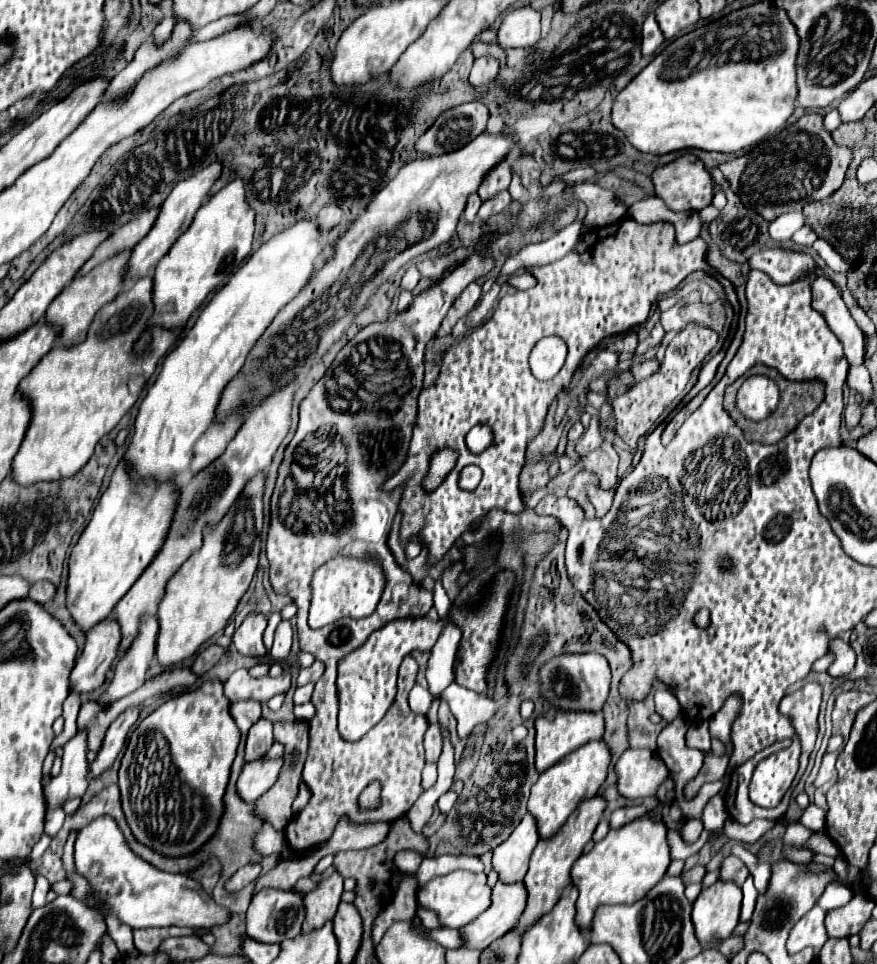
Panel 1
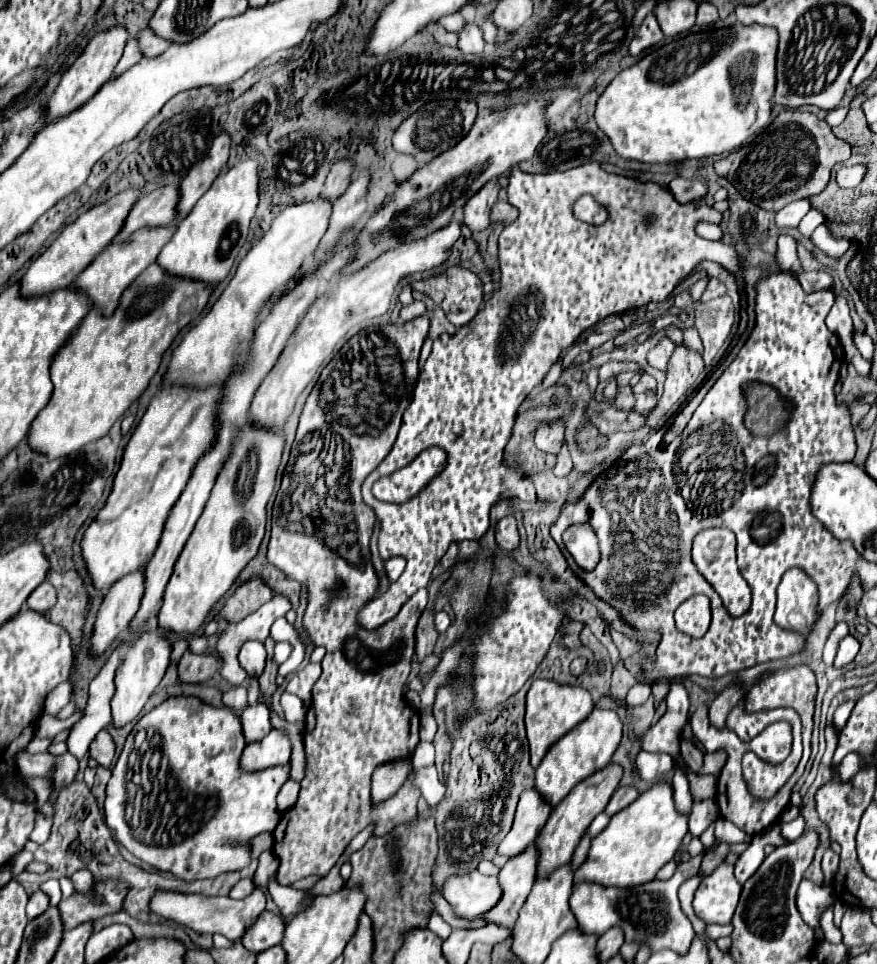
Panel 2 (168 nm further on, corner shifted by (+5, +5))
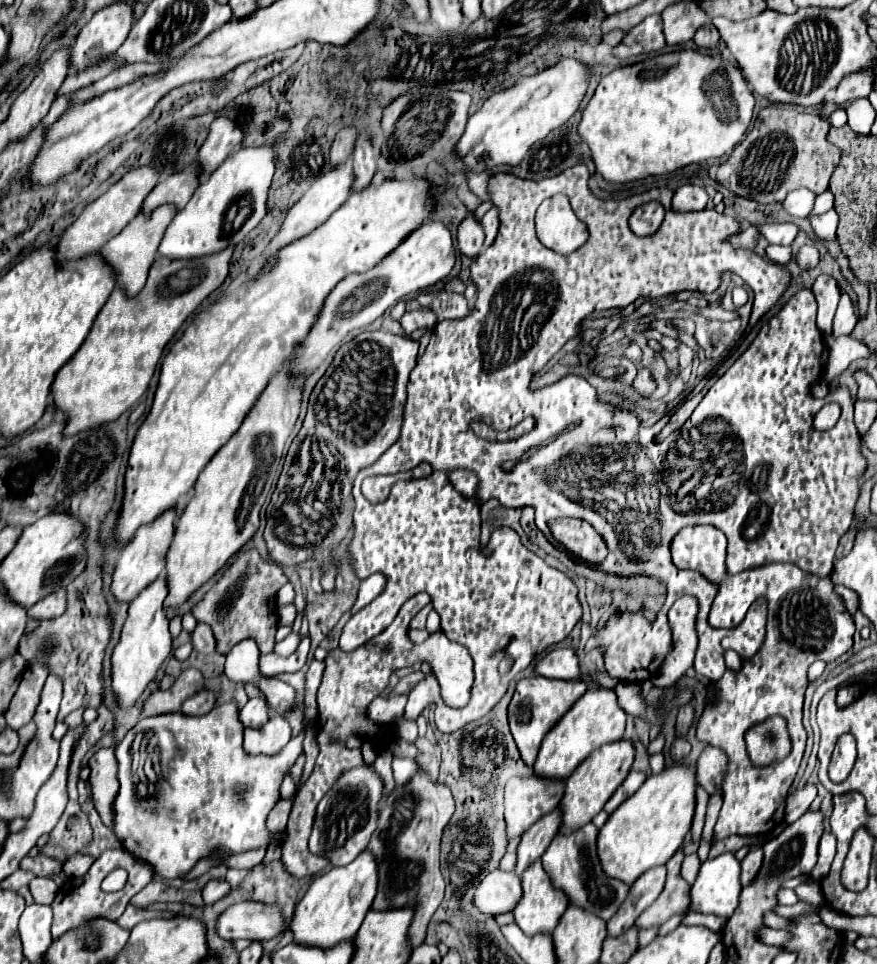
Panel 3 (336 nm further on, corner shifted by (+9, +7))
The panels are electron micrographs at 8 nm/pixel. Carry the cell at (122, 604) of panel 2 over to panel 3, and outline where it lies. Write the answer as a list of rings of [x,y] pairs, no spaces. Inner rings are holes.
[[[169,509],[153,523],[143,525],[135,533],[131,543],[127,543],[127,547],[123,549],[123,553],[115,565],[113,583],[111,583],[111,593],[117,599],[117,603],[131,603],[135,599],[135,595],[139,595],[139,591],[143,591],[165,569],[165,555],[167,555],[167,549],[173,539],[175,515],[177,515],[175,509]]]

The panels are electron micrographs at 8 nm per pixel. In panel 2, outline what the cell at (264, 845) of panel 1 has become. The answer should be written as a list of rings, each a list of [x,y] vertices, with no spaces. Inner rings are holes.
[[[171,697],[143,715],[127,737],[107,785],[105,819],[117,841],[153,869],[185,881],[213,879],[249,865],[251,859],[245,843],[261,833],[273,833],[279,823],[275,797],[289,779],[289,763],[259,771],[257,779],[247,779],[247,773],[241,769],[243,747],[241,721],[227,707],[211,707],[197,699]]]

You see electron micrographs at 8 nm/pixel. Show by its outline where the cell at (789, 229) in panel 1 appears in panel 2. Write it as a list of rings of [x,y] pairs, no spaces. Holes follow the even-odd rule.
[[[799,199],[795,203],[789,203],[781,211],[777,211],[775,223],[777,223],[777,227],[797,227],[809,209],[811,209],[809,199]]]

